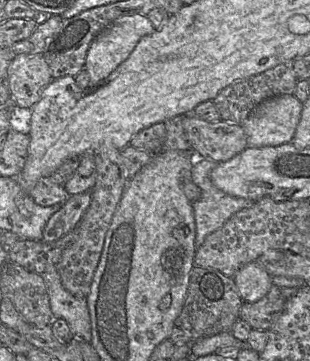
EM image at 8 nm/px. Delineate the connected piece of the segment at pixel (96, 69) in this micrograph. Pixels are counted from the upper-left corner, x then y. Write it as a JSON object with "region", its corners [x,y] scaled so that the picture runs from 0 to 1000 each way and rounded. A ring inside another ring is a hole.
{"region":[[[390,44],[294,119],[271,188],[290,211],[290,249],[319,241],[400,172],[468,97],[497,89],[477,47]]]}

